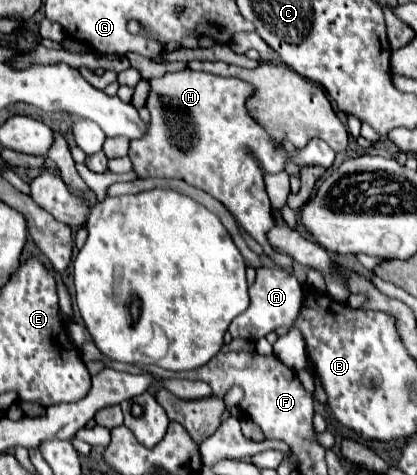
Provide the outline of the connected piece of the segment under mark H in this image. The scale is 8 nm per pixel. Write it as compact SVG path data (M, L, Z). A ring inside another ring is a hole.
M185 68L179 72L167 72L163 78L151 78L149 86L147 110L151 122L147 134L141 140L133 140L129 148L129 158L137 178L185 180L189 186L217 198L233 214L239 226L263 246L263 250L273 250L267 232L275 226L275 220L265 192L263 174L281 172L289 162L299 168L331 168L335 160L333 150L321 140L311 140L305 148L293 152L279 150L279 142L267 134L245 106L255 88L239 78L223 78ZM179 118L195 130L189 150L179 150L171 134L171 126L177 126Z

